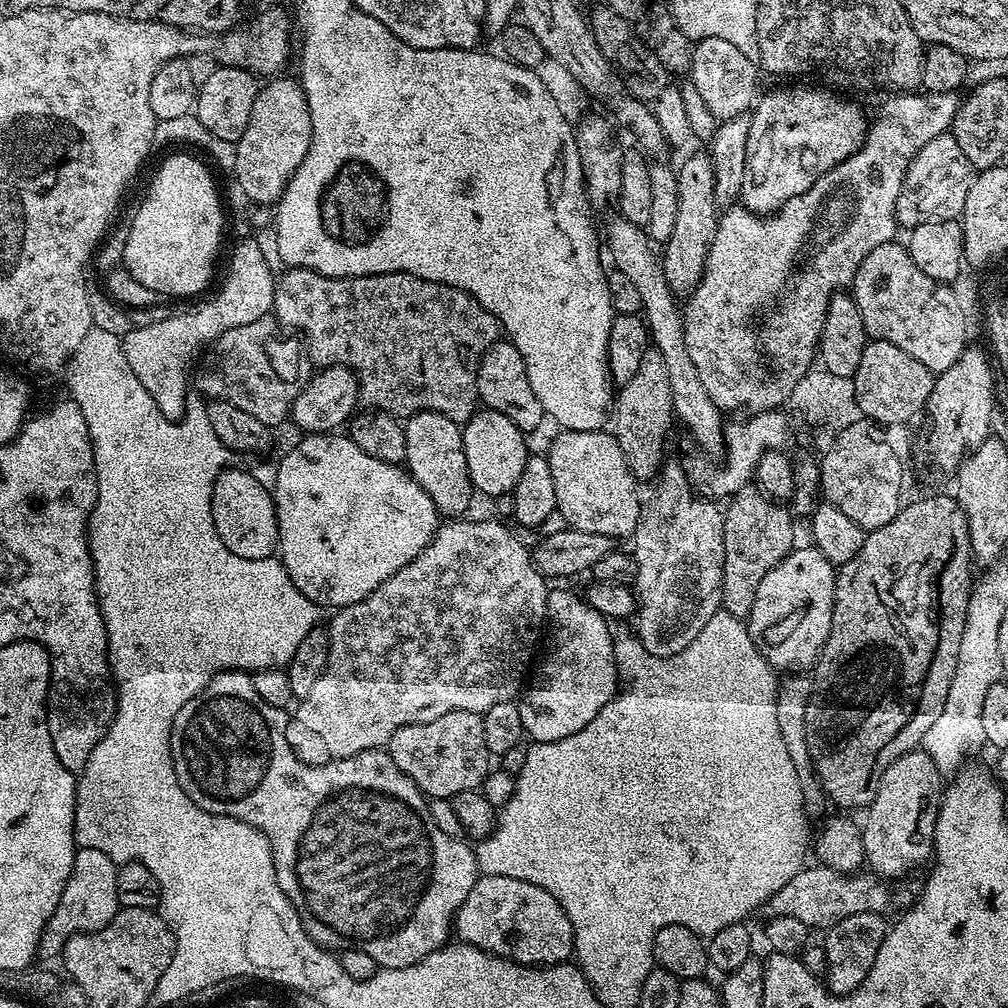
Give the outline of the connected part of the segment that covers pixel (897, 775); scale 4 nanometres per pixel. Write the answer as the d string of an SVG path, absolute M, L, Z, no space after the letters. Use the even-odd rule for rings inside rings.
M922 750L902 754L886 770L880 773L880 783L876 785L876 793L866 809L868 817L862 820L864 834L864 858L867 867L875 875L885 881L900 880L911 874L915 868L920 868L933 859L932 843L936 837L936 819L940 813L942 799L942 777L938 766L934 766L934 758Z

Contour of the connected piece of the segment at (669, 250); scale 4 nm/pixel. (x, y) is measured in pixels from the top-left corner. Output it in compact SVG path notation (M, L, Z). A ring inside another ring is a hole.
M707 151L696 152L693 156L686 157L684 165L679 165L676 177L678 219L674 225L674 234L670 234L667 244L663 245L662 263L666 282L670 282L673 296L687 298L692 295L706 270L706 258L710 254L714 234L718 234L721 213L714 198L714 166Z

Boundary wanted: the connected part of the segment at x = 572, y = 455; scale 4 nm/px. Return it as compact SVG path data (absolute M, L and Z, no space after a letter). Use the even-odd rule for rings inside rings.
M564 430L557 431L557 436L553 438L552 445L546 449L546 454L550 459L550 472L554 474L554 494L556 495L556 512L559 515L564 515L563 522L569 529L576 529L578 531L585 531L589 534L602 534L611 538L618 538L624 534L628 537L633 535L633 528L640 520L640 510L642 507L642 496L636 492L632 492L632 484L634 485L634 477L629 470L624 466L624 455L622 454L622 446L616 444L615 435L608 434L608 436L600 436L604 434L593 434L590 432L567 432Z

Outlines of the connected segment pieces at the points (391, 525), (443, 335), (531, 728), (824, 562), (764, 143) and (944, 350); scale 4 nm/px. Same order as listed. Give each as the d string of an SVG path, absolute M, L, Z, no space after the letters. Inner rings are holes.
M308 434L276 464L274 499L278 522L278 559L283 564L290 582L319 604L321 609L339 610L362 602L386 578L390 578L406 562L432 541L432 536L442 523L430 494L418 486L401 465L378 462L370 458L347 434Z
M288 268L285 273L284 277L282 275L279 277L276 285L276 297L272 303L272 312L276 319L280 321L285 329L291 330L293 333L301 334L300 332L304 332L302 343L313 365L343 364L355 372L360 385L358 400L361 405L378 412L387 412L389 416L397 418L407 418L415 412L441 412L461 426L467 424L468 419L478 411L476 375L478 374L480 359L483 358L485 350L491 344L501 339L502 329L498 318L494 318L494 314L490 314L490 310L486 310L470 294L405 272L387 272L377 276L349 276L347 278L323 276L315 272L313 268Z
M553 587L548 593L546 624L549 629L552 627L548 653L532 685L530 680L518 700L525 737L537 744L558 742L570 738L570 734L578 734L618 691L613 629L608 629L609 621L590 607L587 599L579 600L566 589Z
M815 546L807 547L793 547L788 557L778 562L778 566L774 566L774 570L770 570L770 574L762 578L762 582L758 582L758 590L754 594L754 606L746 618L748 633L755 640L760 653L768 659L768 665L784 674L800 674L815 665L832 625L837 569Z
M776 88L757 99L750 116L750 134L746 142L746 178L742 178L739 199L743 207L757 214L777 212L783 204L790 202L790 198L810 190L822 174L863 146L870 127L869 117L864 117L863 110L854 101L843 100L840 97L843 95L824 88Z
M893 242L874 246L874 250L870 250L866 258L862 258L862 266L858 266L850 285L850 295L856 301L865 330L871 339L899 346L901 350L906 350L906 354L910 354L910 358L918 358L922 366L926 366L933 374L939 374L950 370L950 366L958 362L958 358L970 344L964 308L960 305L959 298L948 288L951 287L947 283L930 278L930 274L926 274L922 266L918 266L918 262L910 258L903 243Z

